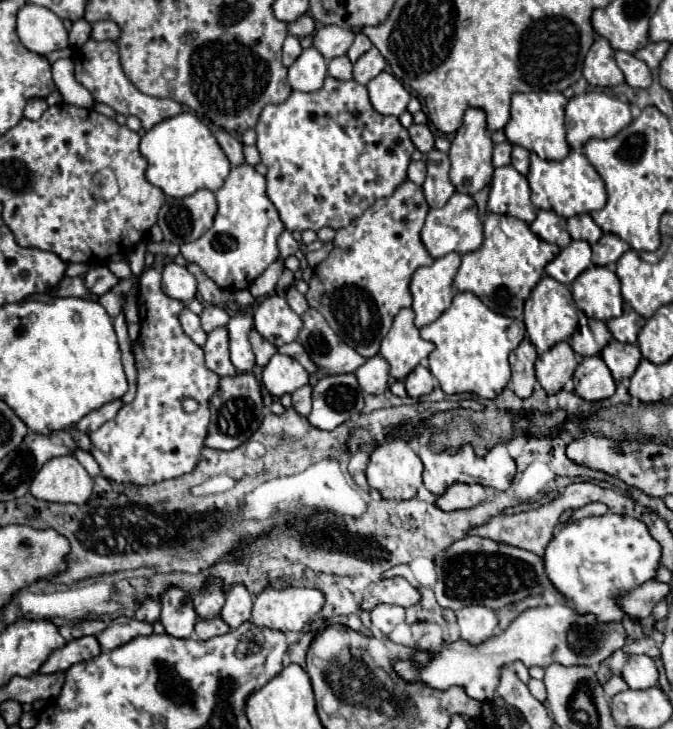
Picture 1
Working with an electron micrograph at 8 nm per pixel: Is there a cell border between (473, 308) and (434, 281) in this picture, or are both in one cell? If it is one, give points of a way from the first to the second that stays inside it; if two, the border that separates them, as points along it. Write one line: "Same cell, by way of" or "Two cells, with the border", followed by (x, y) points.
Two cells, with the border (420, 328), (426, 327), (427, 325), (433, 323), (433, 321), (436, 321), (451, 306), (455, 292)

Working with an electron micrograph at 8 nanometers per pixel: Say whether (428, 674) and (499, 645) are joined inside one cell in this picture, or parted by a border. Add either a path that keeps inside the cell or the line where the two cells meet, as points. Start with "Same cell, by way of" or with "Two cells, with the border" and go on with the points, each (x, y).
Same cell, by way of (464, 663)

